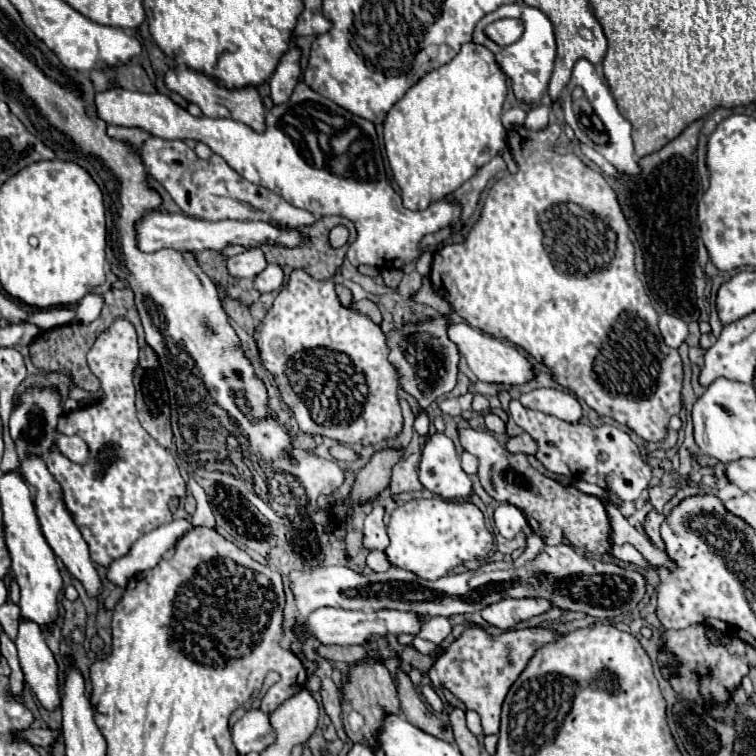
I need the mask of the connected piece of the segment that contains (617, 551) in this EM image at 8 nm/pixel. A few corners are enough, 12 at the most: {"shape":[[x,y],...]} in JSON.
{"shape":[[614,545],[612,555],[620,561],[646,567],[646,561],[634,547]]}

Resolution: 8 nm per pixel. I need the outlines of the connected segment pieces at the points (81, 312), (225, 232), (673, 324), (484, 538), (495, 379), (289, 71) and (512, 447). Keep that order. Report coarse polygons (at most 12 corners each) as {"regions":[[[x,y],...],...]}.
{"regions":[[[88,293],[76,307],[78,323],[90,323],[102,309],[102,295]],[[146,213],[138,247],[220,251],[226,245],[296,247],[296,229],[264,221],[202,221]],[[660,315],[658,327],[668,347],[676,349],[688,337],[682,319]],[[414,499],[388,523],[388,561],[438,579],[484,561],[470,501]],[[450,323],[474,375],[514,387],[536,377],[532,363],[468,323]],[[290,47],[270,77],[274,103],[284,103],[302,75],[300,47]],[[528,433],[508,437],[506,451],[534,453],[536,441]]]}

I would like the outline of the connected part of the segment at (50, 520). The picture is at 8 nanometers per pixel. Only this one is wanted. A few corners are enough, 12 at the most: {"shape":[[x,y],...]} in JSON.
{"shape":[[40,457],[20,463],[36,489],[42,533],[90,597],[102,579]]}

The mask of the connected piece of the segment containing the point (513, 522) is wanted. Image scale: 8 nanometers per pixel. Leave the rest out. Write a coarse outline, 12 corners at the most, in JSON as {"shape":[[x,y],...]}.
{"shape":[[503,503],[494,522],[501,535],[514,539],[524,529],[524,513]]}

